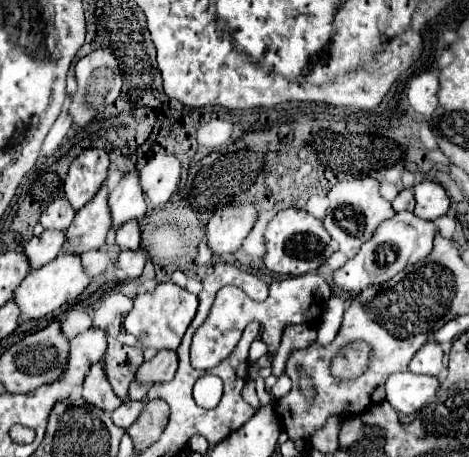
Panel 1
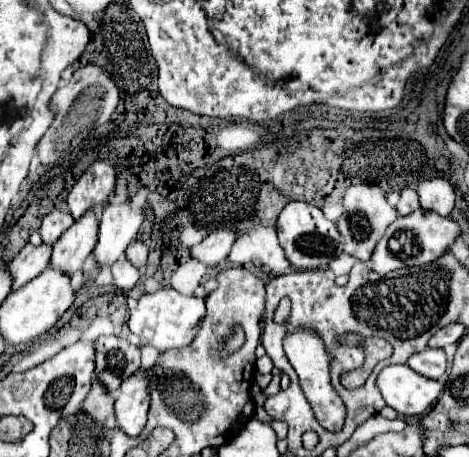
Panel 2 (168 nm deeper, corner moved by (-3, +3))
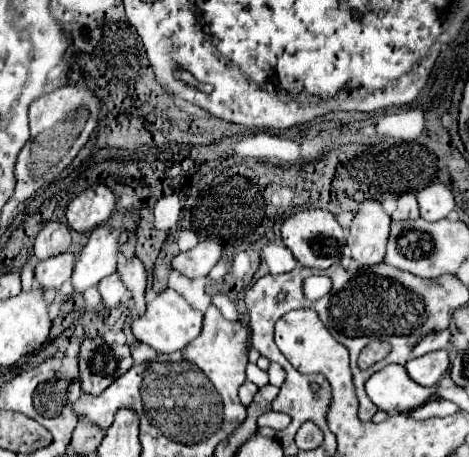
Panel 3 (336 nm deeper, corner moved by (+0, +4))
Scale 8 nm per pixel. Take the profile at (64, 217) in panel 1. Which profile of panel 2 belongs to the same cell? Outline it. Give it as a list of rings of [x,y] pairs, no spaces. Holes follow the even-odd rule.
[[[52,210],[48,216],[44,216],[40,234],[46,244],[56,244],[56,240],[62,236],[64,230],[68,230],[74,224],[74,218],[64,210]]]

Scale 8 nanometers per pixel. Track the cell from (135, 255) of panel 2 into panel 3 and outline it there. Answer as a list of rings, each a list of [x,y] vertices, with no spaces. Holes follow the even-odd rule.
[[[133,257],[133,259],[129,261],[129,265],[121,267],[117,273],[119,273],[121,281],[125,283],[125,287],[129,289],[129,293],[131,293],[131,299],[133,299],[133,303],[135,303],[137,315],[145,313],[145,285],[147,285],[147,273],[145,273],[143,263],[141,263],[137,257]]]

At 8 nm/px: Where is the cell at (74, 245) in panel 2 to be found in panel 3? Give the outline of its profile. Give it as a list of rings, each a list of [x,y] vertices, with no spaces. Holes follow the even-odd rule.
[[[63,253],[45,261],[39,261],[35,265],[35,281],[41,285],[41,289],[59,289],[73,273],[75,255]]]

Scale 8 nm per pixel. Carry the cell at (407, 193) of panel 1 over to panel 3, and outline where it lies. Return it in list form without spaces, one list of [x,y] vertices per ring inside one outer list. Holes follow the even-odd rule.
[[[405,193],[397,201],[397,209],[391,215],[393,221],[405,221],[405,219],[419,219],[419,206],[416,195]]]

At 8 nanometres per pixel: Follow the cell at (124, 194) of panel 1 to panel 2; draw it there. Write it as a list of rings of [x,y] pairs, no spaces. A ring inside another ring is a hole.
[[[130,200],[122,204],[108,202],[102,212],[98,244],[94,248],[96,262],[100,266],[106,266],[120,260],[128,244],[136,240],[142,222],[144,222],[144,208],[136,210],[130,204]]]

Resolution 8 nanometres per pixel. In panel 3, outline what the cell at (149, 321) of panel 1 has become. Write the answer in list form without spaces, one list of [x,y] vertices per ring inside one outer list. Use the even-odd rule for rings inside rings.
[[[165,289],[147,305],[145,315],[133,321],[133,335],[141,343],[151,345],[159,353],[175,353],[181,351],[185,345],[189,345],[193,339],[197,339],[197,335],[201,333],[201,321],[203,321],[201,311],[193,309],[177,291]]]

